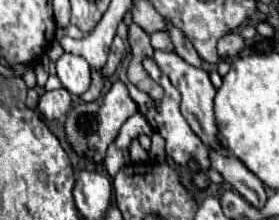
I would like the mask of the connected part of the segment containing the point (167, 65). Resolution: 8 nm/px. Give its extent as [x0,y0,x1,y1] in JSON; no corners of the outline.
[153,50,219,146]

